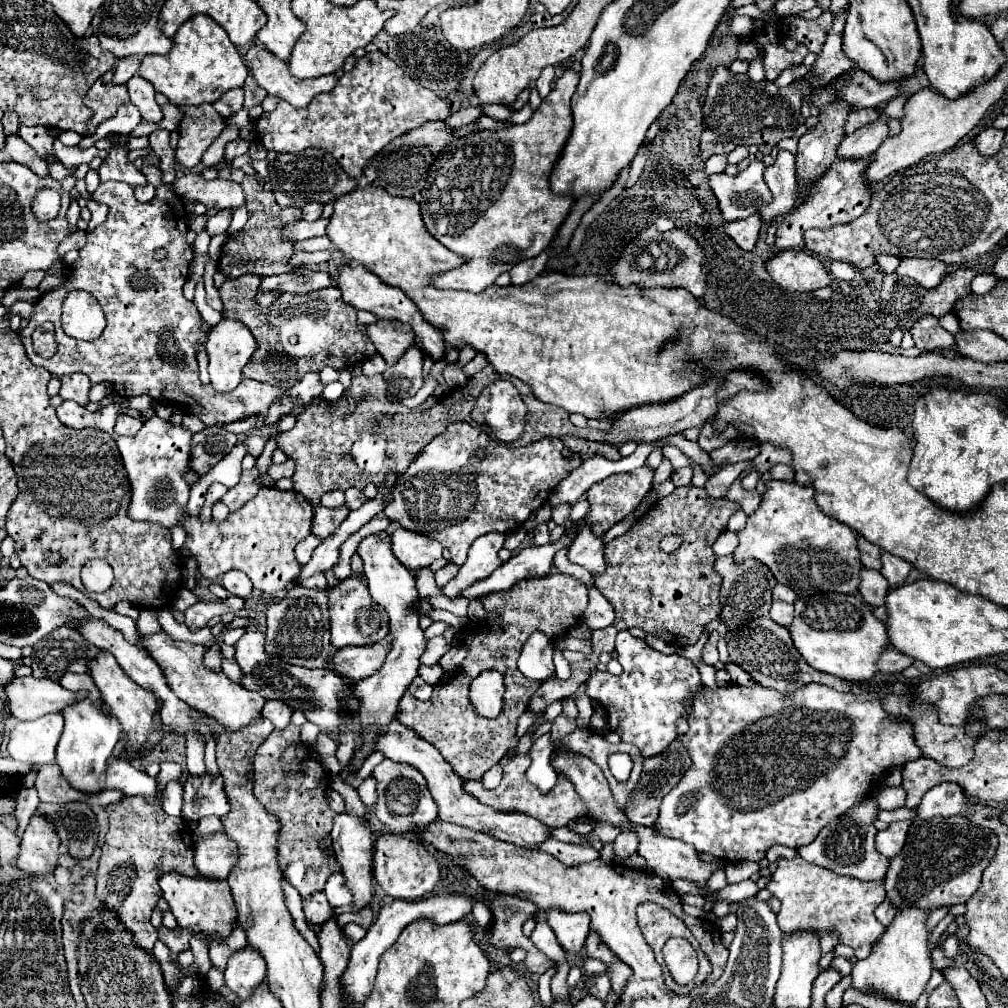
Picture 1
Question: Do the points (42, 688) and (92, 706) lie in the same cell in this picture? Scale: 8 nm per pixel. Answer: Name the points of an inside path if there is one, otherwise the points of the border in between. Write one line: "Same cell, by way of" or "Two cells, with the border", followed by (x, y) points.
Two cells, with the border (61, 713), (61, 711), (65, 707), (67, 707), (67, 705), (76, 703), (76, 700), (78, 698)

